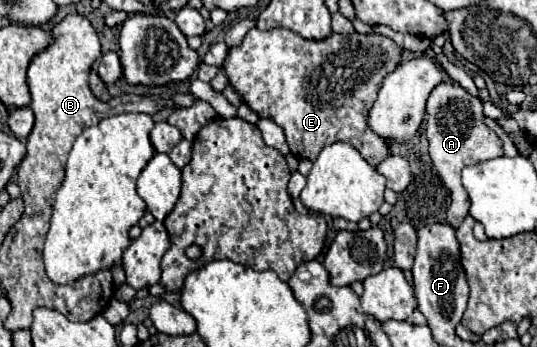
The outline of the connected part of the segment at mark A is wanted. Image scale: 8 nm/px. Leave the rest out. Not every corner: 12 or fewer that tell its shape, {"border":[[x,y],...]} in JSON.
{"border":[[452,82],[426,104],[430,158],[452,192],[446,222],[470,202],[460,172],[502,156],[482,102]]}

